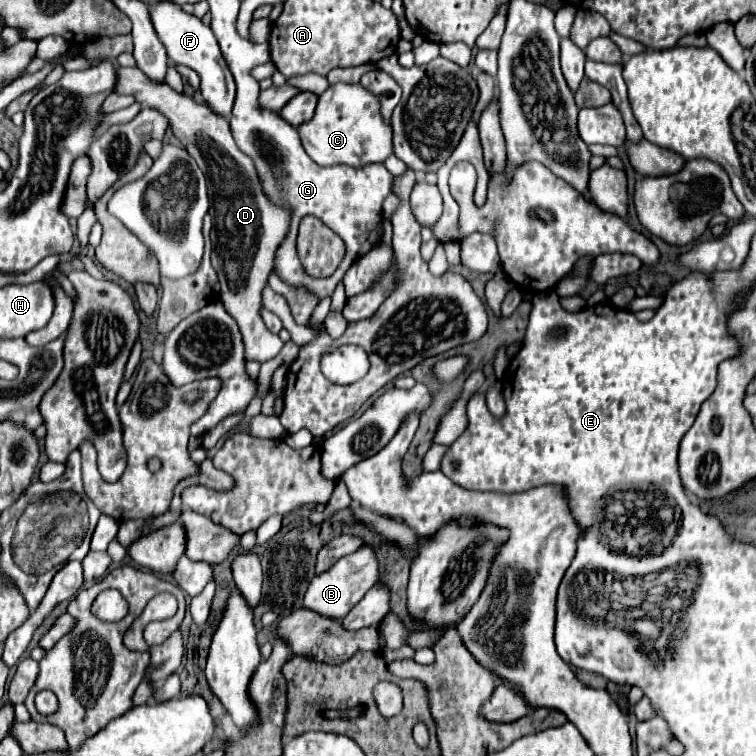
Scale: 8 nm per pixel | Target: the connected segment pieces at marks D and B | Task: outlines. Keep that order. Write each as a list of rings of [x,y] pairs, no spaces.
[[[118,67],[116,93],[134,95],[142,107],[162,111],[178,145],[182,145],[196,165],[204,171],[210,197],[212,215],[212,267],[218,273],[222,285],[222,303],[226,311],[236,319],[242,339],[246,361],[266,363],[280,353],[284,341],[270,333],[258,311],[262,307],[260,293],[266,285],[272,269],[274,251],[284,239],[290,225],[290,211],[274,207],[262,193],[252,159],[246,157],[234,143],[228,127],[228,119],[214,115],[208,105],[198,105],[190,97],[174,91],[168,83],[152,83],[138,67]]]
[[[362,545],[358,551],[338,559],[328,571],[316,575],[306,591],[304,607],[318,611],[320,615],[326,615],[330,619],[344,619],[348,611],[358,603],[370,587],[374,587],[380,581],[380,563],[376,559],[376,551],[370,545]]]

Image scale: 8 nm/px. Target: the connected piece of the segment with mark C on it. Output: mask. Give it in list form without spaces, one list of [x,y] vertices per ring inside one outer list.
[[[330,85],[320,95],[314,117],[300,125],[298,131],[306,153],[322,167],[338,163],[364,167],[368,163],[384,163],[392,155],[392,127],[382,121],[378,99],[362,85]]]

